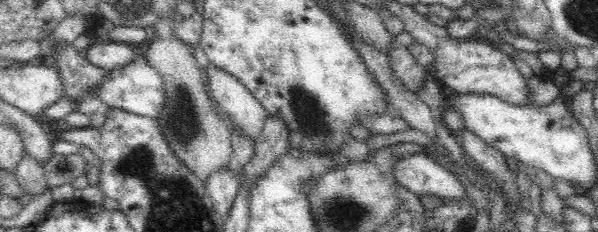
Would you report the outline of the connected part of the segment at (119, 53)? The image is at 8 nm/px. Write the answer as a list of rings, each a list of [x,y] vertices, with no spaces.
[[[107,42],[91,45],[87,49],[87,59],[93,65],[107,70],[127,65],[136,55],[127,43]]]

